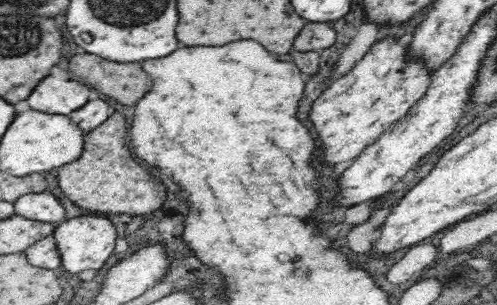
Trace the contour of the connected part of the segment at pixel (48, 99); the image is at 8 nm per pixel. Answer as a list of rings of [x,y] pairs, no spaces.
[[[56,66],[51,75],[54,77],[46,77],[46,81],[42,81],[42,85],[38,85],[38,89],[28,97],[30,109],[52,115],[70,115],[90,101],[88,87],[72,81],[66,71]]]

